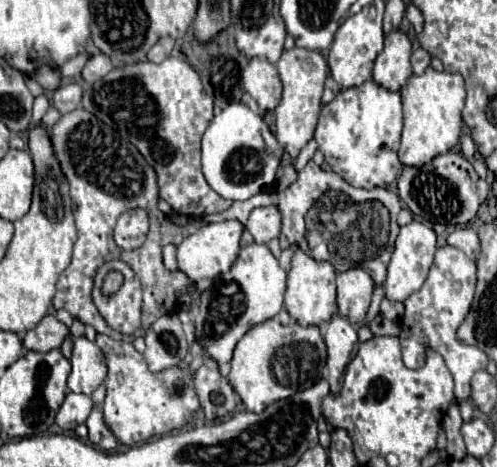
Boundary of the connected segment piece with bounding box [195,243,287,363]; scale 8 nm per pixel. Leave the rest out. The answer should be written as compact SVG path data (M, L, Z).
M251 243L241 249L237 263L227 275L221 275L213 291L201 293L199 315L195 319L197 341L219 363L229 363L235 343L255 325L273 319L283 307L287 273L279 267L267 245Z

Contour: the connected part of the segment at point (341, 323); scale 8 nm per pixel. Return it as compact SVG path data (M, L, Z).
M333 317L325 329L327 369L331 391L337 393L343 385L345 367L352 360L359 346L357 329L343 317Z

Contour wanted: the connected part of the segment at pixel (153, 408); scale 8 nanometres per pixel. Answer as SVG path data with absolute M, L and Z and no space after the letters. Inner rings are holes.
M97 335L97 345L103 349L107 359L107 395L103 401L103 419L115 439L121 445L145 443L151 437L171 433L189 423L191 415L199 409L199 401L193 387L193 373L181 367L169 367L161 373L147 369L145 357L135 351L131 343L113 341L107 335Z

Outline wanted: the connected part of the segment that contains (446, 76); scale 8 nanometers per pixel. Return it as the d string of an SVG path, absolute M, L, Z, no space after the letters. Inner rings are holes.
M429 67L423 75L411 75L407 87L401 89L403 99L403 137L399 147L399 159L407 167L421 167L431 163L437 155L451 151L461 137L463 119L461 111L465 105L463 77L457 73L437 73Z

